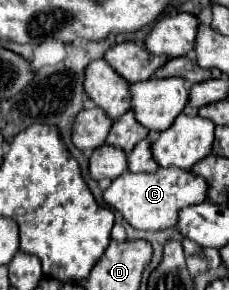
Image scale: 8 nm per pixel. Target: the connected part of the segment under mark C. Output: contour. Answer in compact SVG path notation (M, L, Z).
M159 168L153 174L135 174L127 170L111 182L111 186L103 192L103 200L111 208L119 210L137 230L167 230L177 226L181 208L207 200L207 180L181 168Z

